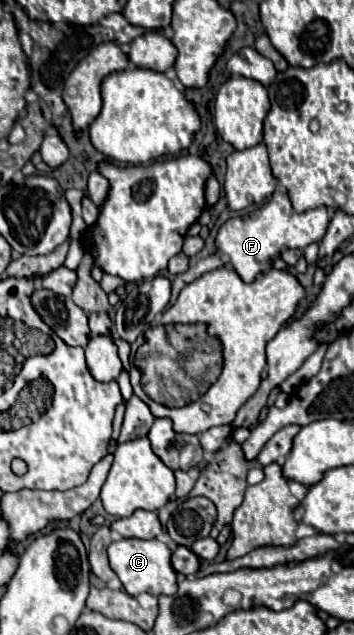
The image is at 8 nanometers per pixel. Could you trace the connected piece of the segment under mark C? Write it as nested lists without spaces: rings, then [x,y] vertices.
[[[122,538],[108,546],[110,566],[124,584],[124,590],[130,596],[138,596],[140,592],[148,592],[152,596],[172,596],[178,590],[178,572],[174,572],[170,562],[170,548],[160,540],[138,540],[138,538]]]

